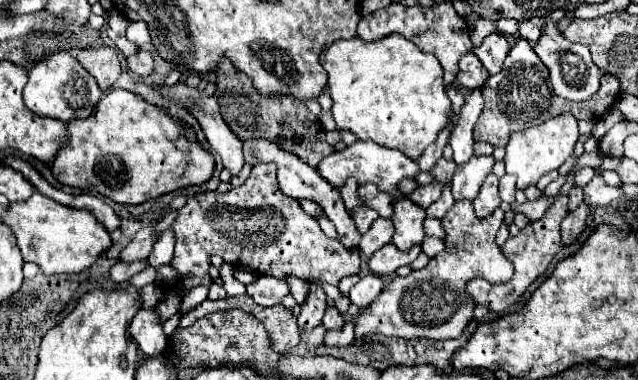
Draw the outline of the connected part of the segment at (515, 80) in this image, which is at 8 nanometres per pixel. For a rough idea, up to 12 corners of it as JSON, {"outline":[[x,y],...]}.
{"outline":[[517,39],[483,85],[475,141],[507,145],[513,131],[571,113],[601,119],[621,81],[603,73],[583,103],[553,95],[549,71]]}

